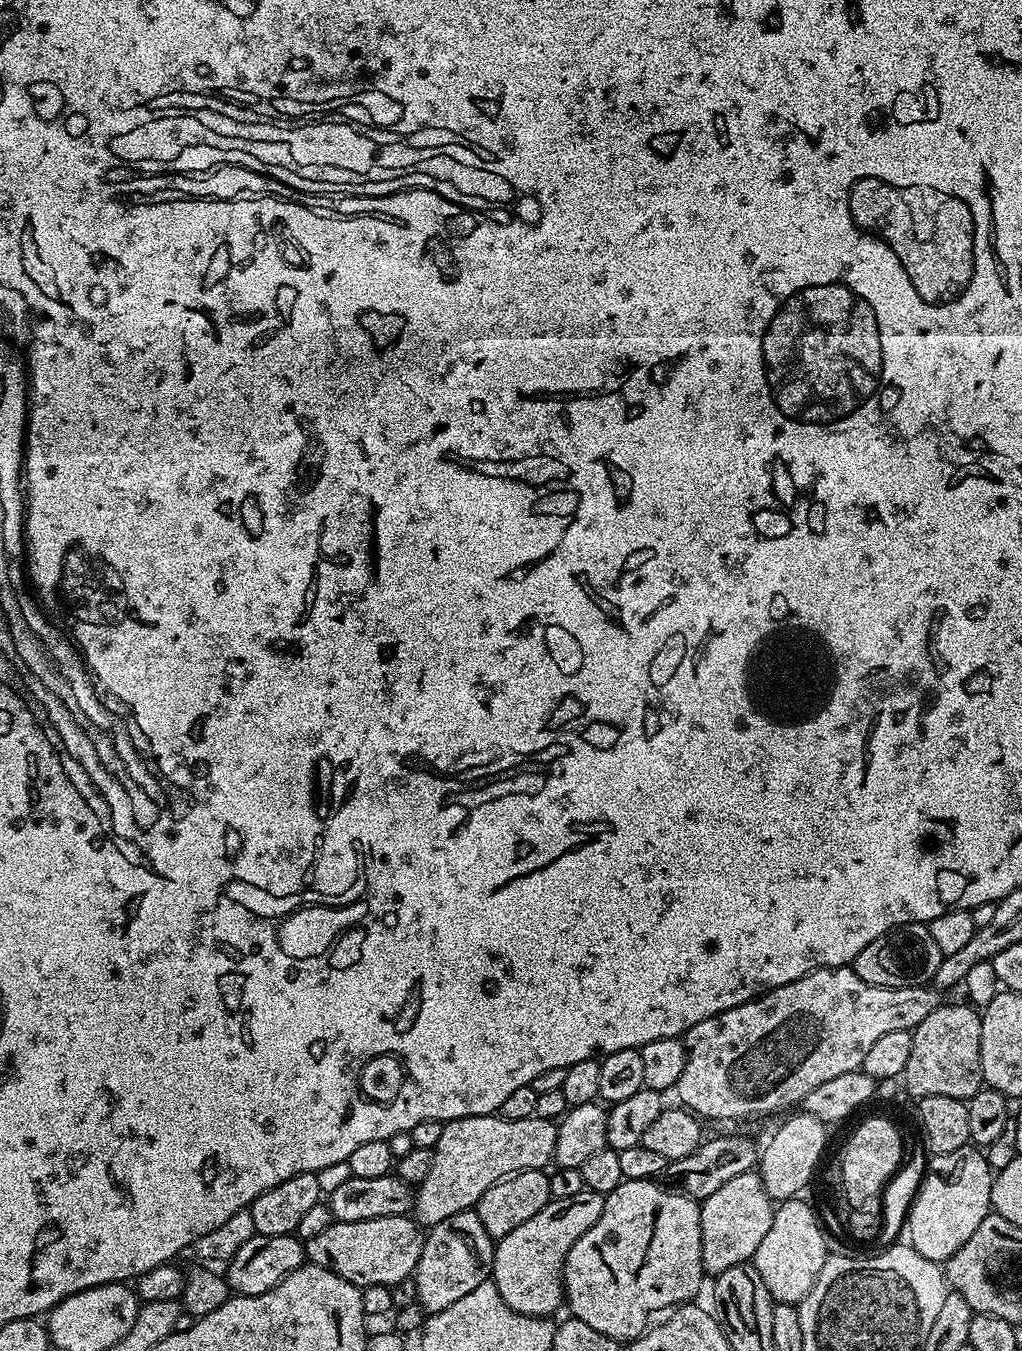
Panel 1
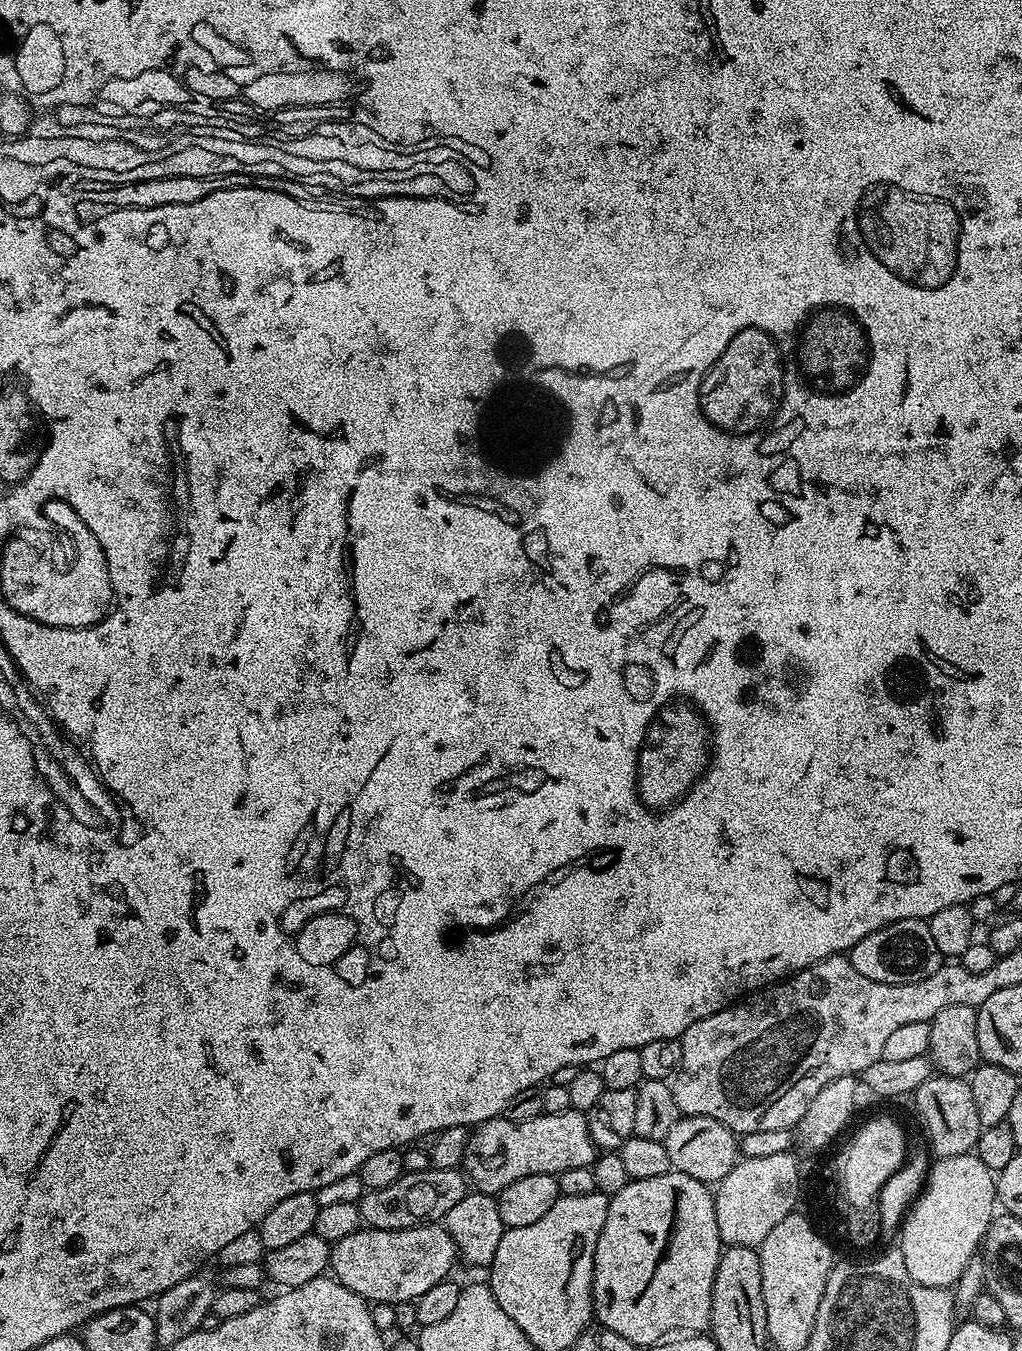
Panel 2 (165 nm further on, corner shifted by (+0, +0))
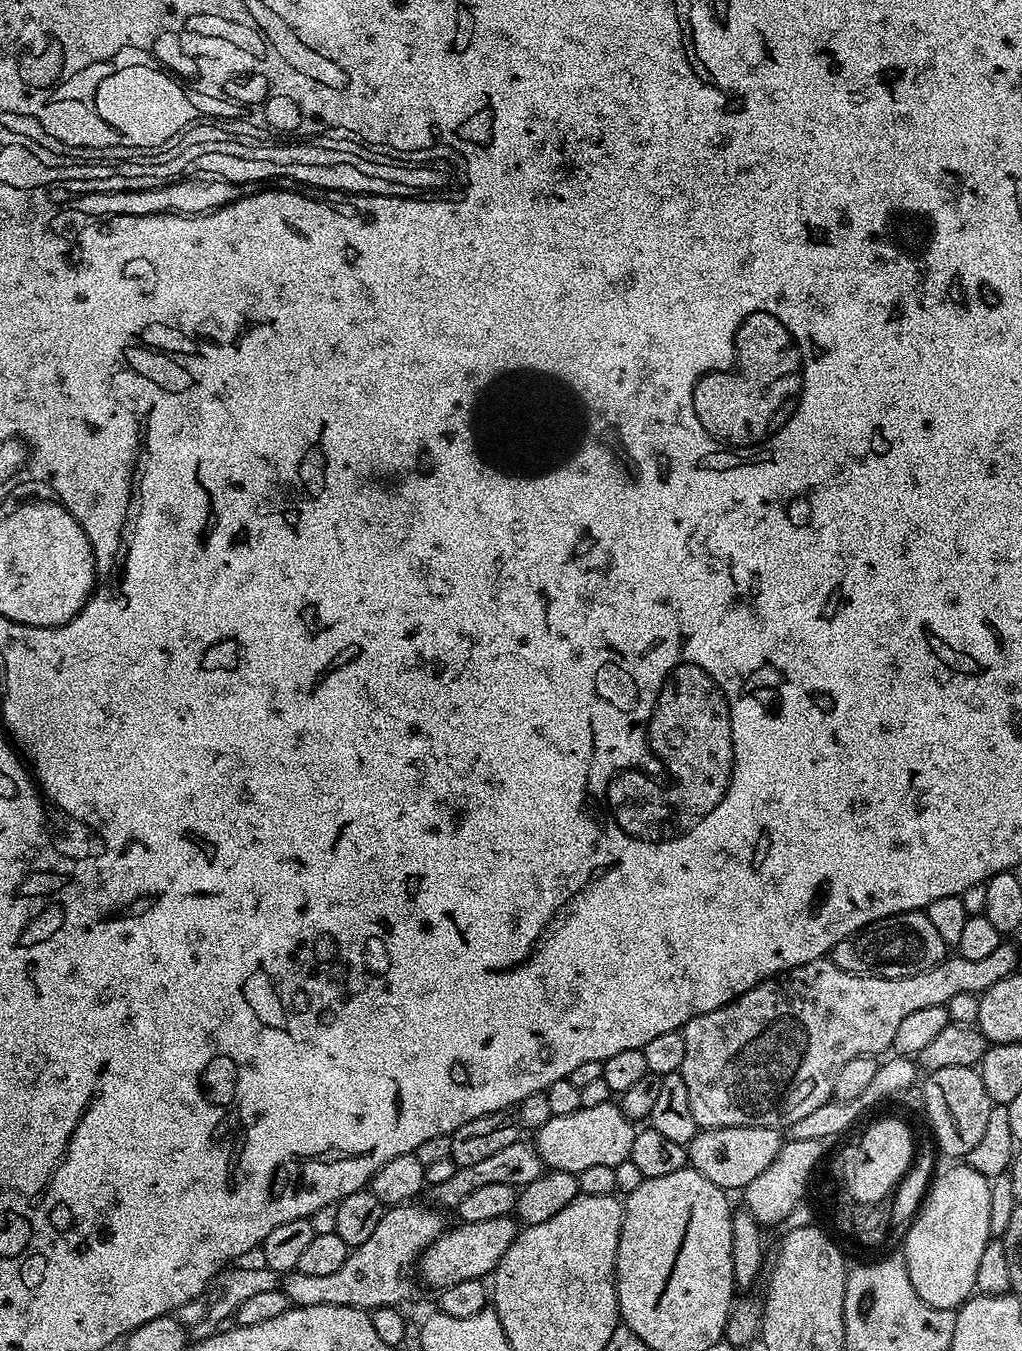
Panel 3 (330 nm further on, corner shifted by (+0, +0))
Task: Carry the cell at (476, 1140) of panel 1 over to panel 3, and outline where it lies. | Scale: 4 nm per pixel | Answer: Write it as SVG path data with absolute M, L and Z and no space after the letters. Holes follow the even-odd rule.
M619 1103L602 1106L586 1106L574 1110L574 1114L552 1116L544 1126L534 1132L534 1147L545 1169L554 1172L580 1173L590 1166L617 1168L628 1159L630 1146L634 1146L638 1128L626 1118Z

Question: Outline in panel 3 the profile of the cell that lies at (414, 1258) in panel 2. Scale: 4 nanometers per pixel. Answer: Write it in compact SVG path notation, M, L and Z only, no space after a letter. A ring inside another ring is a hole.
M511 1215L490 1218L482 1222L460 1222L457 1228L449 1227L437 1240L420 1253L418 1276L433 1290L449 1288L454 1282L484 1280L495 1273L502 1254L510 1250L518 1231L518 1224Z

